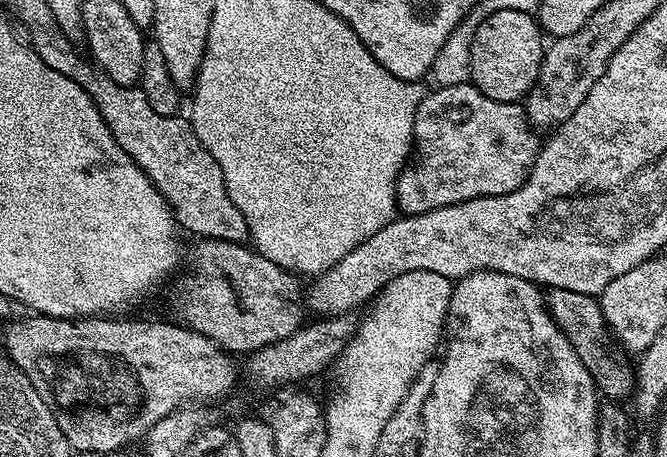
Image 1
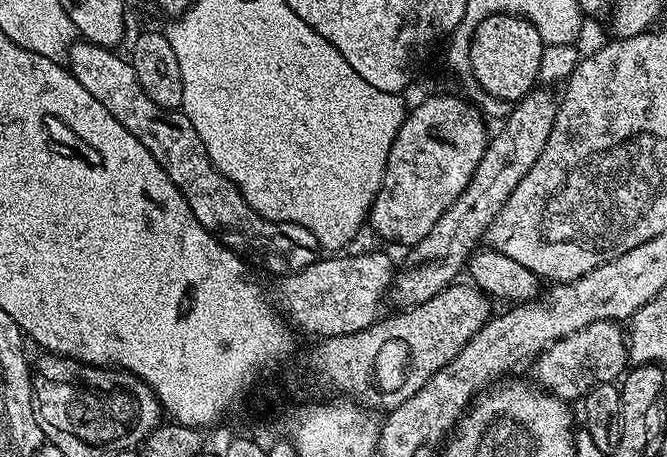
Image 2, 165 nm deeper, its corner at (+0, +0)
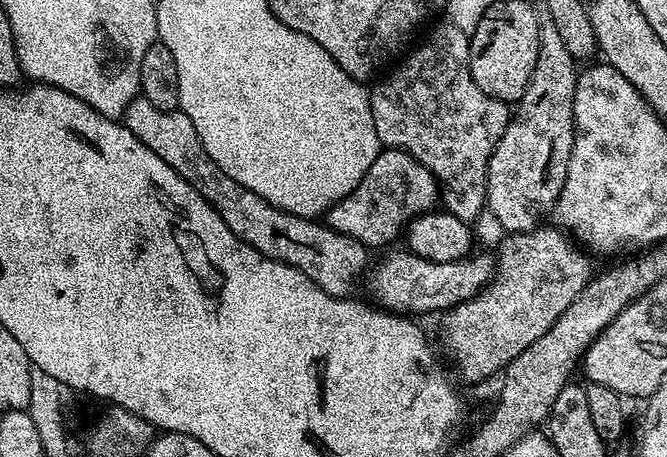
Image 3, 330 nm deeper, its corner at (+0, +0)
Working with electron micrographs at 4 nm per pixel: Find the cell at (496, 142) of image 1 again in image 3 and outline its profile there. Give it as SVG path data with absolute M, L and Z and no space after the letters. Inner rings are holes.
M384 148L374 158L374 162L370 162L370 170L366 170L362 182L358 182L358 186L354 186L354 190L350 190L346 198L342 198L338 204L333 204L328 209L326 223L338 234L346 234L362 242L365 248L375 250L390 243L399 232L401 235L414 217L433 211L437 204L438 185L430 170L426 170L426 166L419 164L409 152L403 152L401 148Z

